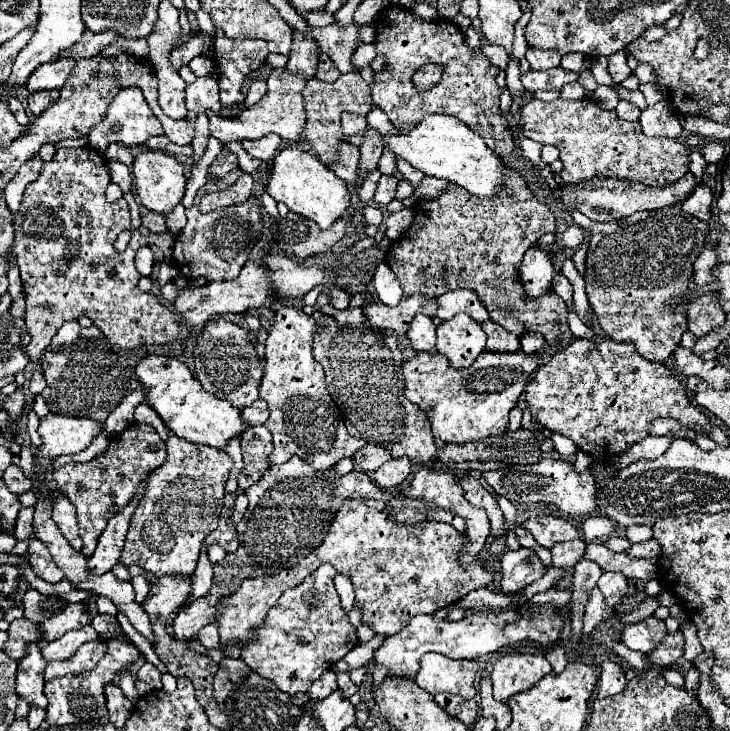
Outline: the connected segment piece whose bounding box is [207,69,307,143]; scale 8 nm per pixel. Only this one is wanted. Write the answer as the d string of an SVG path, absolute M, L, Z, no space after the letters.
M273 69L267 79L267 93L265 97L255 103L253 107L241 111L237 117L219 117L213 111L207 111L209 117L209 131L221 143L227 141L241 141L241 139L261 139L269 133L277 133L281 139L289 143L301 143L305 131L305 105L303 105L303 91L305 81L299 75L291 75L285 69Z

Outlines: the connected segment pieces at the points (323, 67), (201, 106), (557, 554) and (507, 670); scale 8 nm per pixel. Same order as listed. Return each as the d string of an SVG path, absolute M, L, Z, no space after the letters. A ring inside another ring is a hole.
M319 55L319 65L317 65L317 79L325 81L325 83L333 83L339 79L339 71L333 67L333 63L329 63L329 59L325 59L325 55Z
M199 77L195 83L187 85L185 103L189 111L205 112L205 109L219 109L219 85L215 77Z
M583 539L557 543L551 549L551 559L553 559L551 567L563 571L563 577L555 583L555 589L573 589L575 565L581 561L583 555L585 555L585 541Z
M511 653L493 665L493 695L497 701L507 703L515 693L529 691L541 677L551 673L551 665L543 655Z

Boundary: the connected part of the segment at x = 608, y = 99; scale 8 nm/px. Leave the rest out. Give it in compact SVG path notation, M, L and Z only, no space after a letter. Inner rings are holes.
M599 85L595 91L593 91L593 99L605 107L605 109L615 109L617 103L619 103L619 97L615 93L613 87L607 87L607 85Z

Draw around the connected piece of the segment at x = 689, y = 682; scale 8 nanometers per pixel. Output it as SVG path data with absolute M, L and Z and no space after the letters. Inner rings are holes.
M691 667L685 675L685 691L695 693L699 689L699 671L695 667Z

